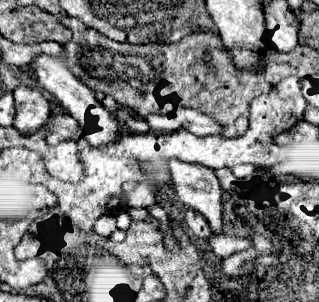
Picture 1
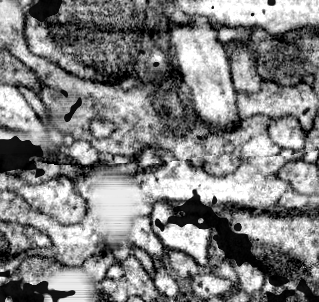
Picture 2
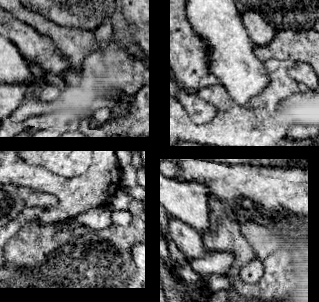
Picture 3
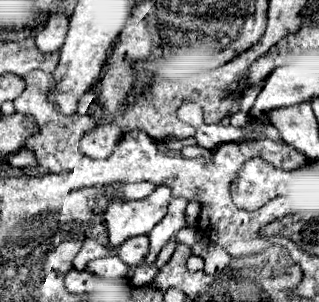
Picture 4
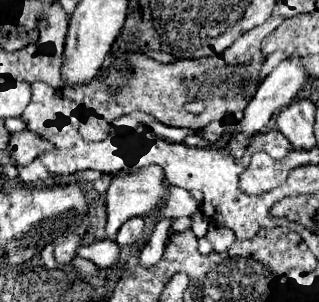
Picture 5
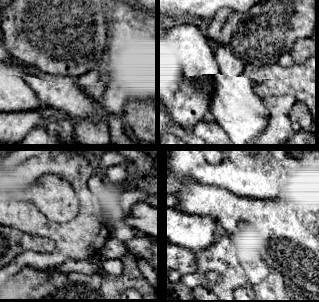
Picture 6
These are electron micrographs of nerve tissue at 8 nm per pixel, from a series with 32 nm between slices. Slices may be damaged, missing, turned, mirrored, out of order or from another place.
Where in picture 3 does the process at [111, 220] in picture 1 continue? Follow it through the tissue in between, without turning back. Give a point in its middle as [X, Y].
[98, 219]

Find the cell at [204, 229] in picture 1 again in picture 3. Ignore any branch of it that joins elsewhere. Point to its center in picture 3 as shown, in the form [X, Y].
[188, 241]

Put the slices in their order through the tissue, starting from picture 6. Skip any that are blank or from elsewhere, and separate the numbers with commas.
6, 3, 4, 2, 5, 1

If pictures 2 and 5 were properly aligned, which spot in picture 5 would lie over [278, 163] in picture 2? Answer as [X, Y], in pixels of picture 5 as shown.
[44, 132]

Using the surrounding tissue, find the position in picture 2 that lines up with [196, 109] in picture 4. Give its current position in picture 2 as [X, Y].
[94, 121]

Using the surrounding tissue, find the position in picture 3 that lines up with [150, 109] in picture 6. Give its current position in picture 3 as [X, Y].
[130, 63]

